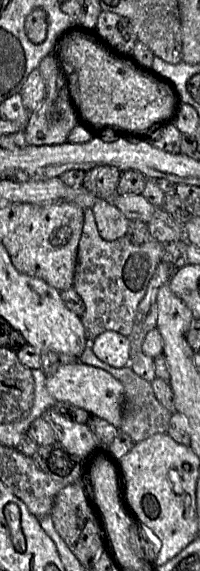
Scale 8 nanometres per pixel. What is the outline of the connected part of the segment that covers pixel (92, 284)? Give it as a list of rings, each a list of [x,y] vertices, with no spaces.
[[[91,208],[83,210],[84,223],[79,240],[77,261],[75,267],[73,288],[81,296],[85,303],[85,312],[81,321],[85,329],[85,336],[88,342],[93,342],[97,336],[105,331],[116,331],[128,337],[133,329],[134,319],[138,305],[144,297],[148,284],[161,262],[165,244],[151,239],[141,244],[133,244],[124,235],[113,241],[104,240],[98,233],[96,221]]]

